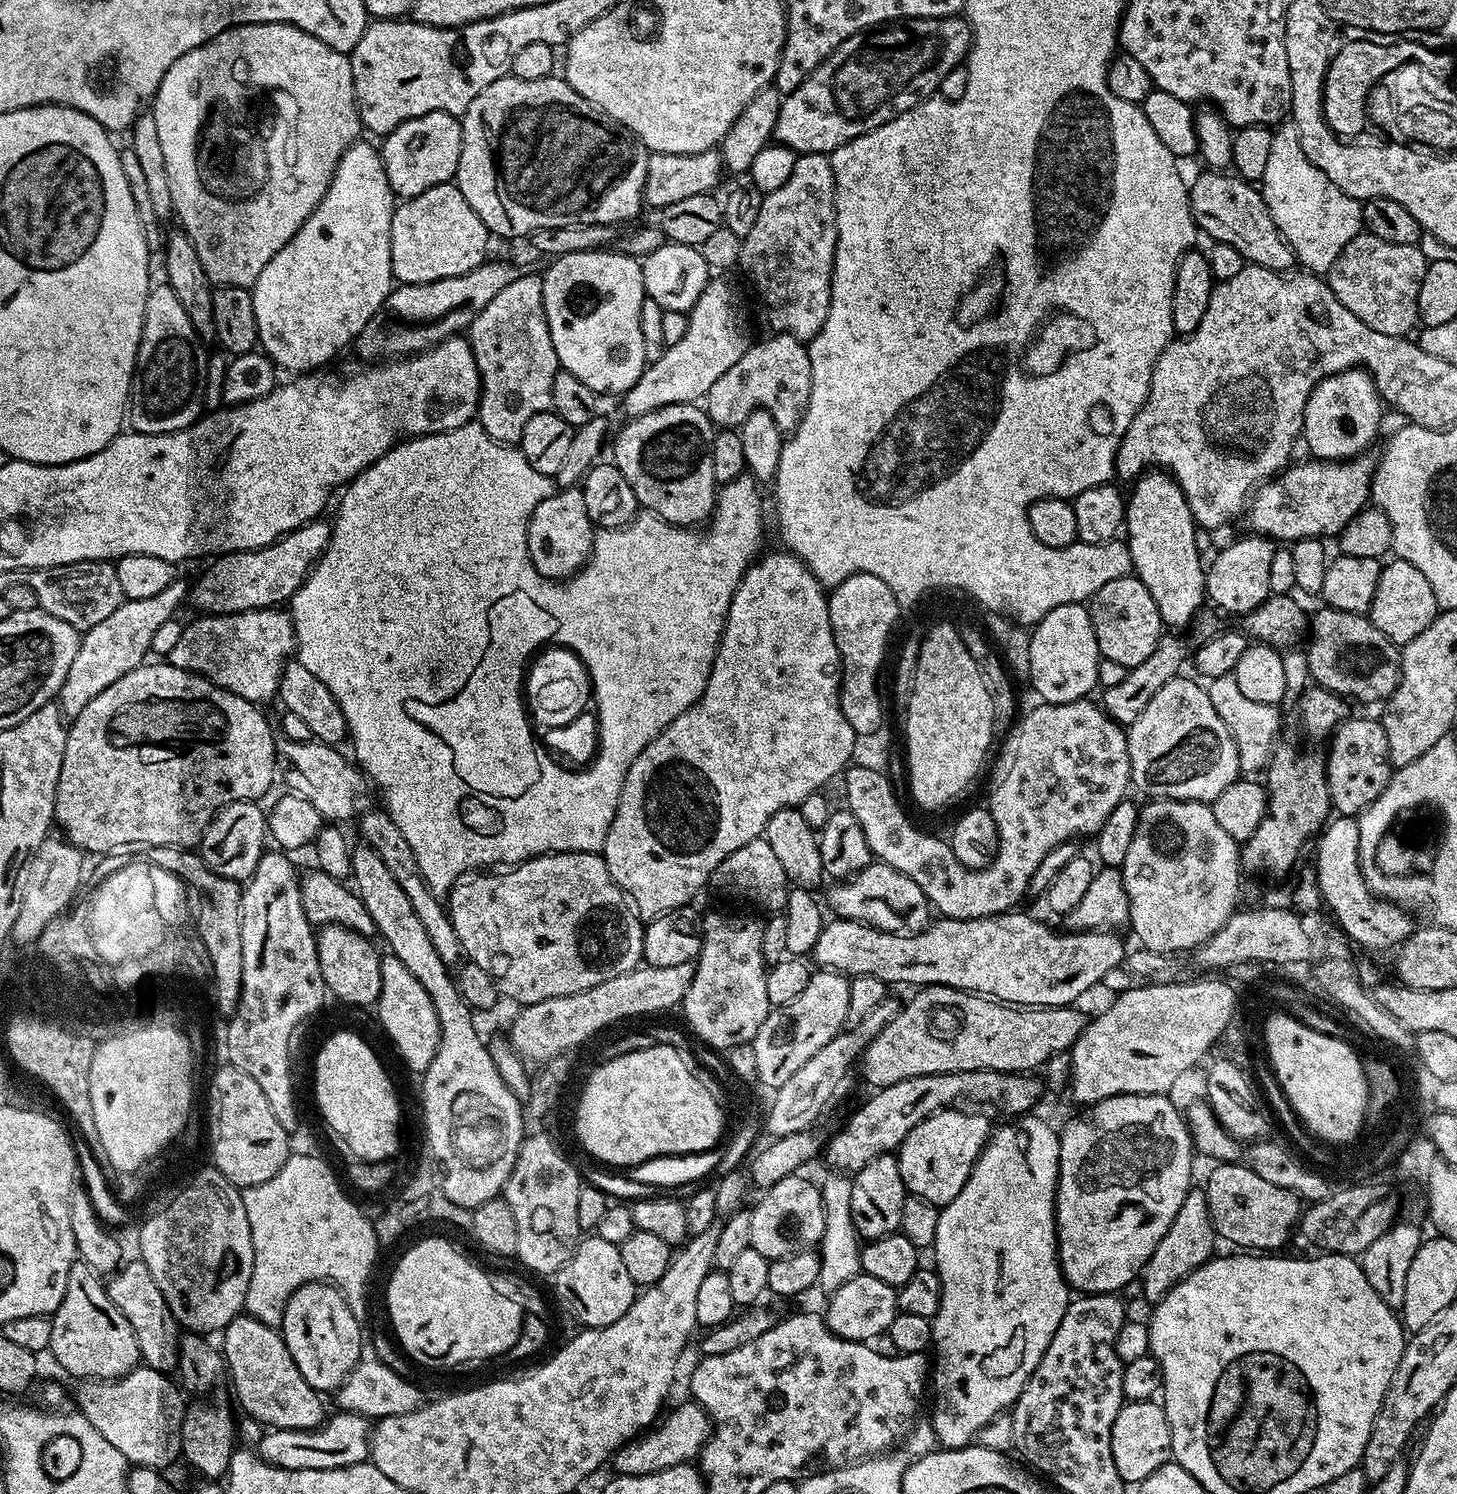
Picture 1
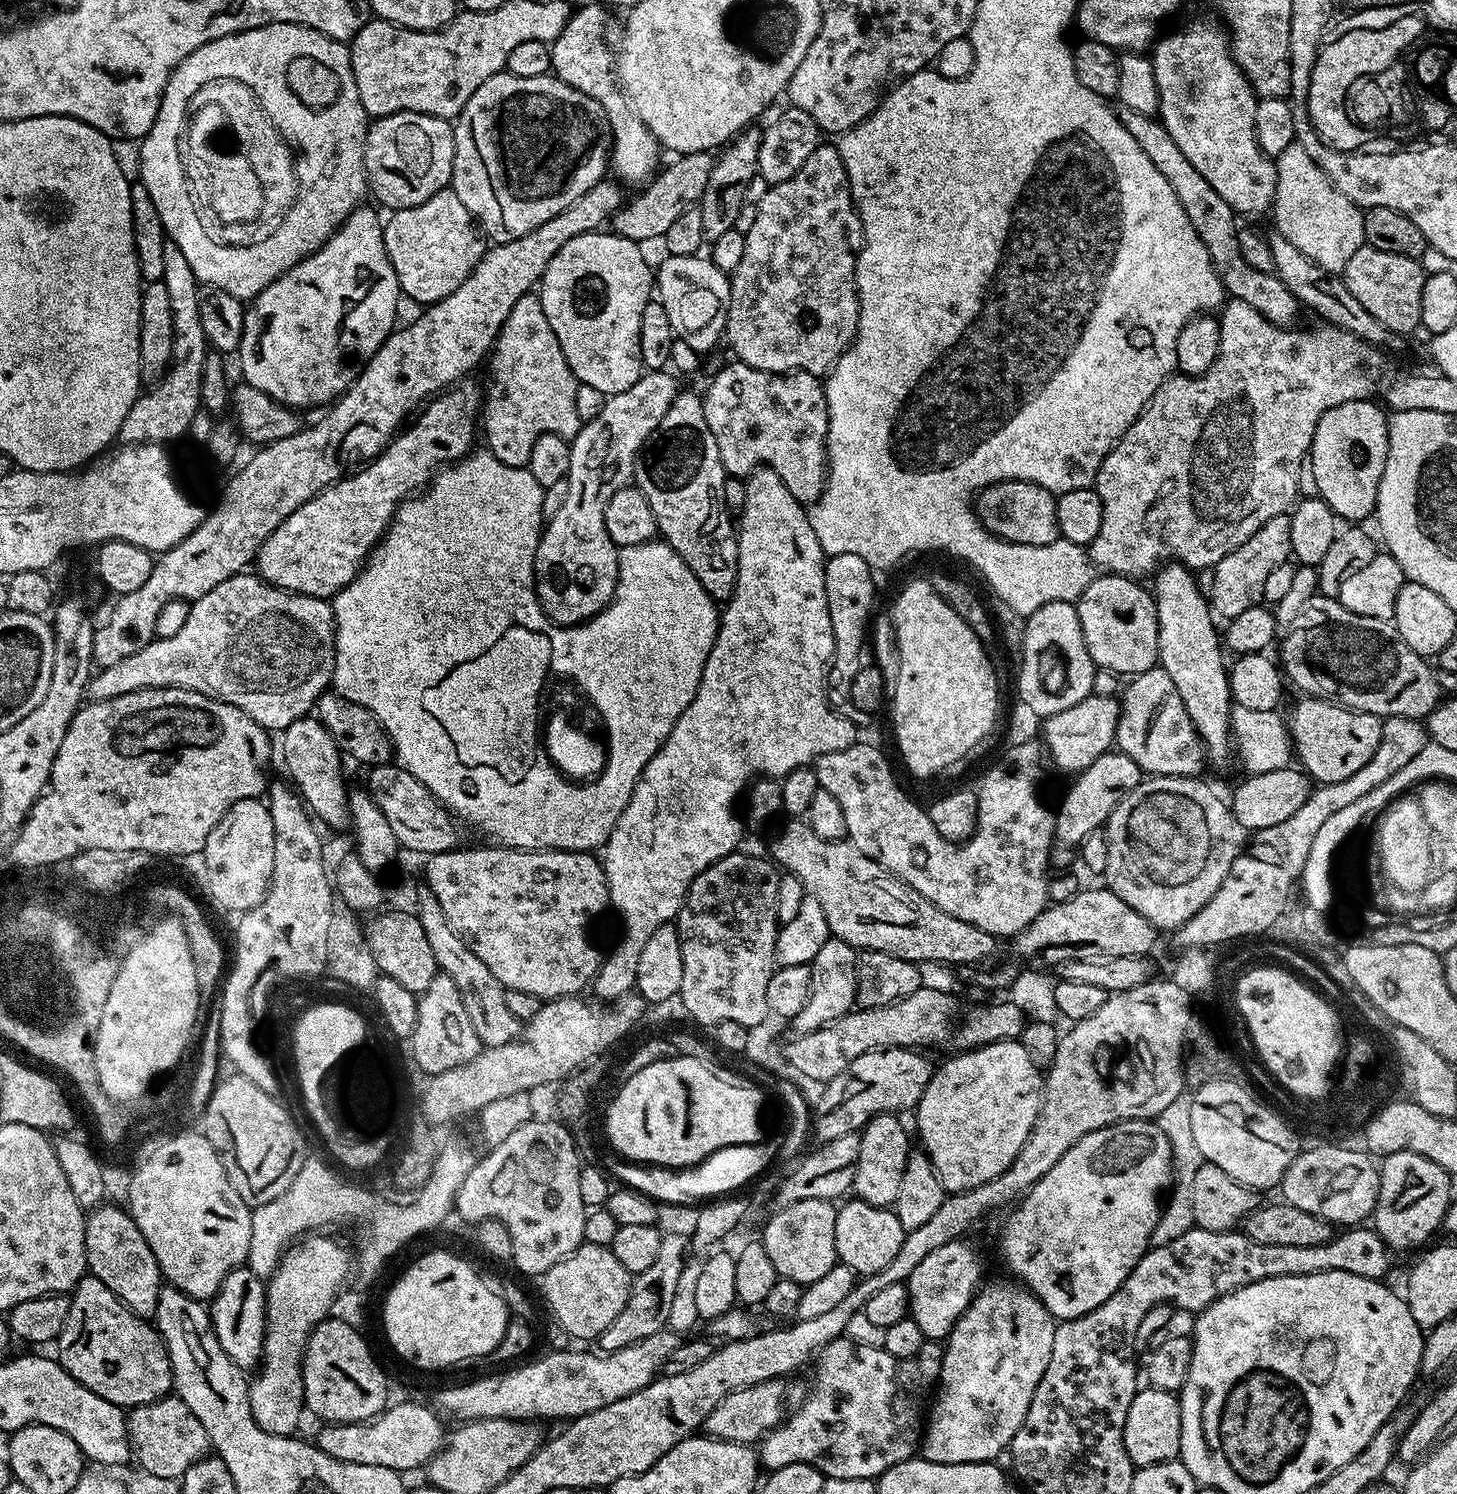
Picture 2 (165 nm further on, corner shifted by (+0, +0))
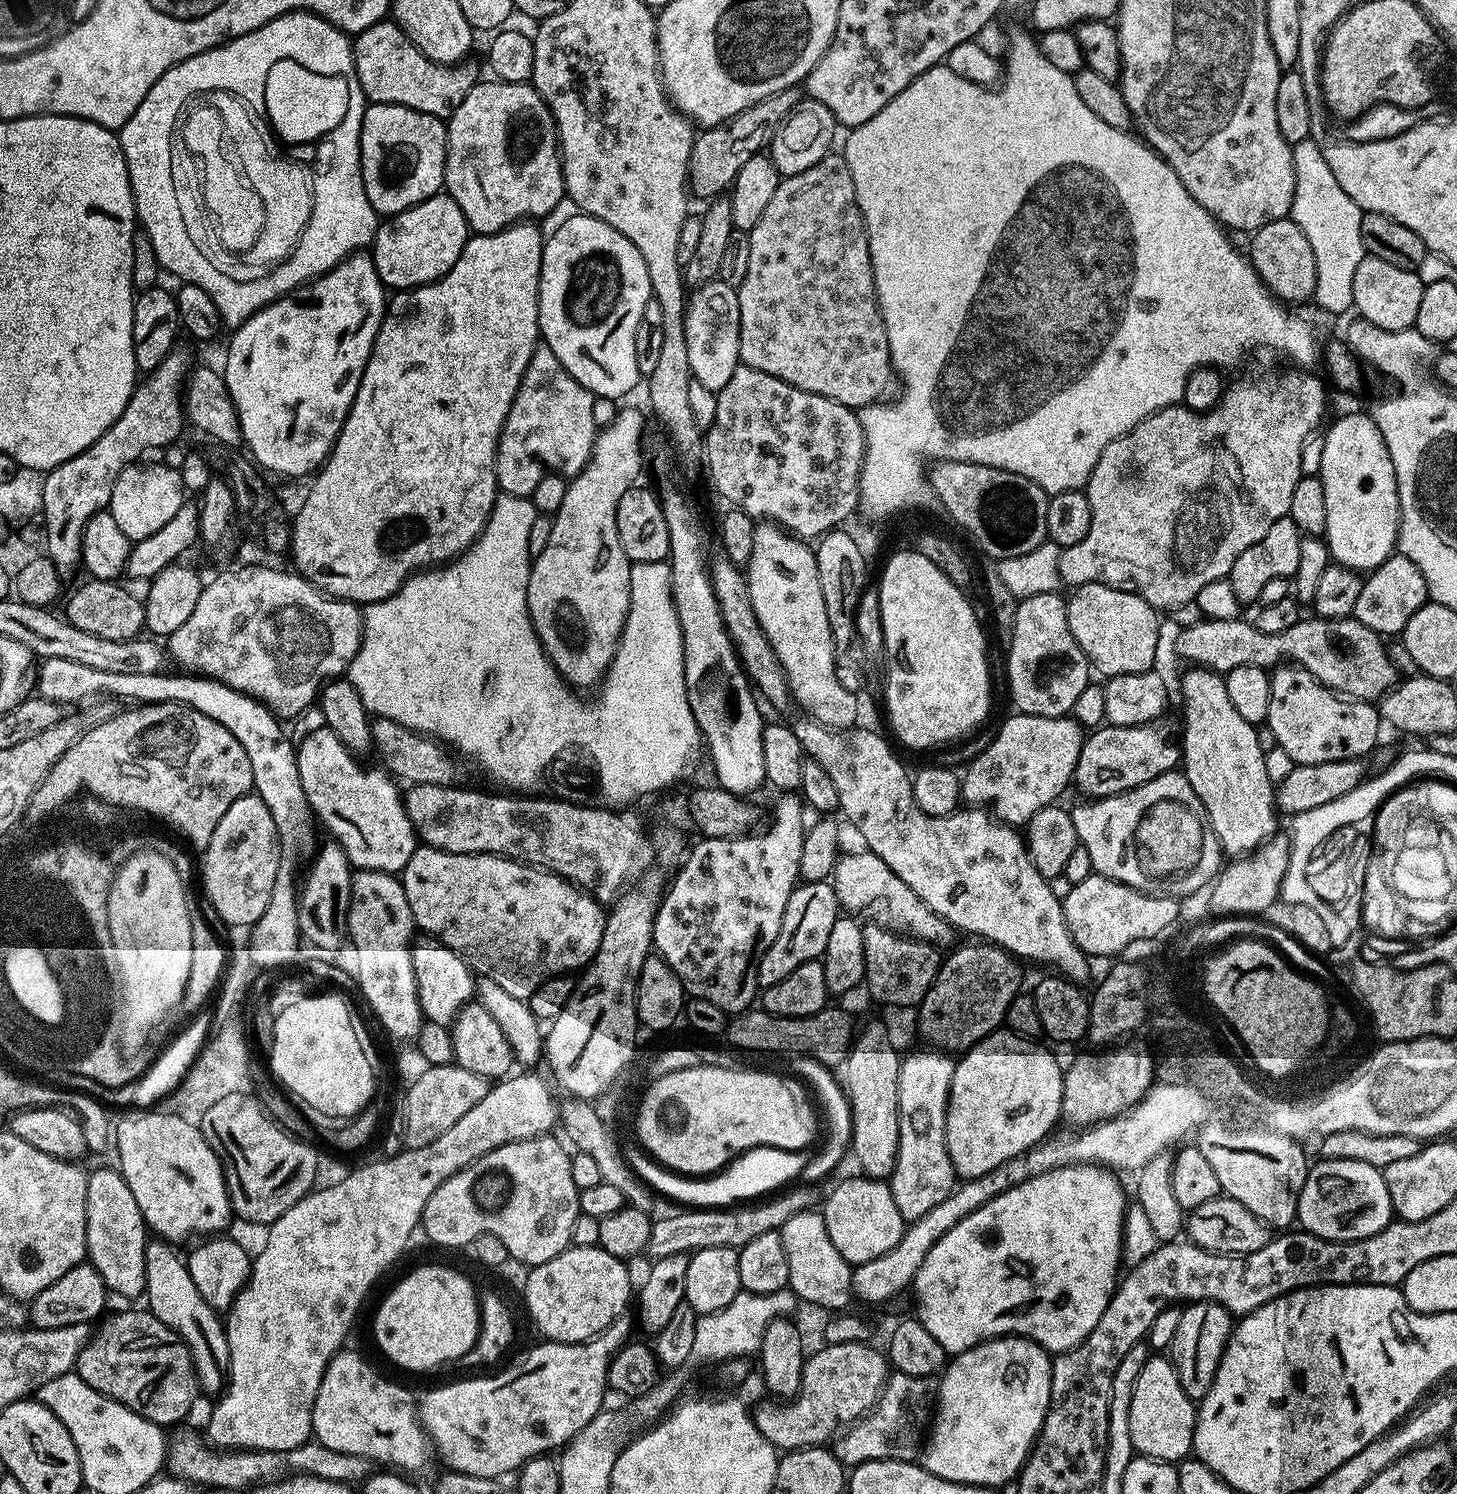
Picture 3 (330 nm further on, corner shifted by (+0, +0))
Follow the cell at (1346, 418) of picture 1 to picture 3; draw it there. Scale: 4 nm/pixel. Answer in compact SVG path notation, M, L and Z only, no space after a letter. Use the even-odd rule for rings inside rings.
M1352 412L1349 416L1340 416L1333 422L1325 438L1322 438L1322 462L1320 463L1319 478L1326 490L1326 530L1324 536L1328 546L1328 552L1335 563L1341 564L1344 568L1352 568L1361 574L1368 574L1373 569L1382 566L1389 556L1397 551L1400 539L1400 499L1398 498L1398 482L1394 474L1394 462L1390 458L1390 450L1386 450L1386 442L1382 438L1382 430L1373 422L1371 415L1360 412Z

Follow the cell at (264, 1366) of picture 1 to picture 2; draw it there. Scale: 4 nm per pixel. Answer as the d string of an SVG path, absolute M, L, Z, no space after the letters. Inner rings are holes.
M247 1266L234 1269L222 1282L210 1301L212 1329L218 1338L218 1346L241 1370L255 1369L264 1351L264 1326L268 1315L268 1298L265 1281Z

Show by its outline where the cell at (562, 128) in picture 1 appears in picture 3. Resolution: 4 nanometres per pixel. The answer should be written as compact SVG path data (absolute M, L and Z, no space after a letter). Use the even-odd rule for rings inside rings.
M488 78L485 84L484 81L477 82L466 94L466 98L462 98L462 106L455 108L452 115L447 117L446 123L448 125L448 157L446 158L446 166L444 167L444 188L447 195L452 196L454 202L458 202L458 206L466 218L468 227L473 233L482 236L494 234L495 232L501 232L503 228L508 228L511 224L524 222L529 218L548 216L559 206L560 199L562 201L565 199L564 175L562 174L562 166L560 165L560 153L552 122L552 111L549 110L546 102L537 94L536 89L532 87L531 83L508 84L505 80L495 78Z

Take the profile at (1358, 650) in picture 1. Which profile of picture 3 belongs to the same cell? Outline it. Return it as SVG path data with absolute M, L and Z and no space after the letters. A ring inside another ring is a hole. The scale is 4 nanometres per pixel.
M1317 616L1302 618L1294 626L1282 631L1280 634L1265 634L1258 630L1253 621L1244 621L1244 618L1233 620L1211 620L1200 618L1197 624L1184 628L1176 640L1176 652L1189 665L1207 669L1209 672L1223 674L1234 670L1234 666L1258 666L1268 670L1284 661L1296 661L1301 668L1315 677L1320 684L1326 685L1332 691L1355 700L1379 701L1385 693L1394 688L1398 682L1398 671L1388 656L1387 647L1380 634L1362 626L1355 618L1340 620L1322 619Z

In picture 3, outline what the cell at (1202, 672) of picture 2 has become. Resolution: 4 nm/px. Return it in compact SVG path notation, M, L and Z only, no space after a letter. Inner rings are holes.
M1195 666L1187 670L1189 672L1180 680L1180 696L1184 699L1182 771L1190 786L1194 786L1194 794L1202 798L1202 806L1206 806L1210 826L1214 826L1214 834L1218 834L1221 849L1232 858L1247 856L1278 832L1274 780L1272 784L1271 778L1268 777L1268 764L1264 761L1266 752L1259 744L1257 725L1246 722L1246 718L1241 718L1238 710L1230 706L1223 675Z

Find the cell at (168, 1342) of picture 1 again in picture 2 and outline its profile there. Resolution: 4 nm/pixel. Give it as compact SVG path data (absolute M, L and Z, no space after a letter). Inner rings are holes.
M101 1203L100 1207L87 1213L84 1233L90 1275L103 1282L110 1294L117 1296L136 1316L155 1317L162 1287L160 1267L154 1258L154 1250L146 1246L146 1238L142 1238L142 1230L138 1230L131 1215L115 1203Z

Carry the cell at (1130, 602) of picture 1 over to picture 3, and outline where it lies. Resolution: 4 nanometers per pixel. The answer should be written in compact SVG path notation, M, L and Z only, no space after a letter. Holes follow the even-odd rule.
M1082 584L1075 589L1071 597L1067 597L1068 621L1070 634L1084 651L1089 665L1101 672L1104 678L1121 676L1122 674L1138 674L1147 672L1156 660L1156 651L1160 648L1160 620L1157 609L1150 607L1137 592L1123 592L1120 588L1111 588L1108 584Z

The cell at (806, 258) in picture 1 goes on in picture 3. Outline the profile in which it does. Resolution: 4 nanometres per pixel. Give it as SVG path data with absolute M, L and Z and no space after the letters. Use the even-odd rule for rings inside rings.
M829 154L821 158L810 170L802 170L802 174L785 176L780 181L778 190L770 197L770 203L762 213L762 218L754 222L748 232L750 242L750 258L748 259L746 278L742 278L740 287L736 289L738 298L738 314L740 315L740 364L745 368L762 370L762 374L770 374L798 390L806 390L810 394L818 394L822 398L830 398L842 406L859 410L875 404L892 388L894 369L892 367L892 351L886 334L886 326L882 322L882 314L876 297L868 231L862 218L860 200L854 194L854 178L850 174L850 166L843 155Z

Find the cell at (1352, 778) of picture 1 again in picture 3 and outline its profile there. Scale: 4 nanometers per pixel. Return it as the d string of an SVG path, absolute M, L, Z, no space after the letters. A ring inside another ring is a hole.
M1288 662L1271 673L1270 710L1266 728L1273 732L1276 748L1284 751L1292 759L1293 765L1321 764L1322 762L1342 762L1367 757L1367 752L1376 744L1380 736L1382 721L1375 703L1367 700L1345 698L1336 691L1320 684L1306 669L1296 662Z

